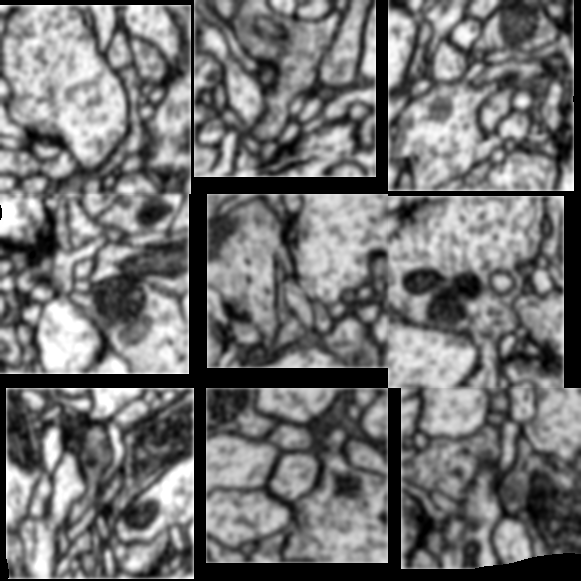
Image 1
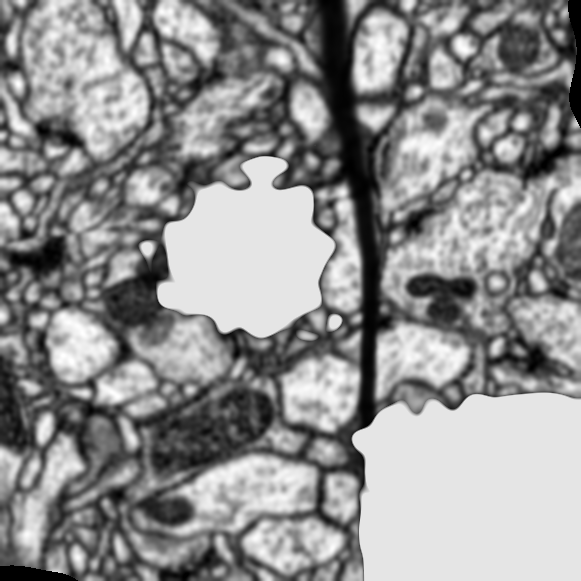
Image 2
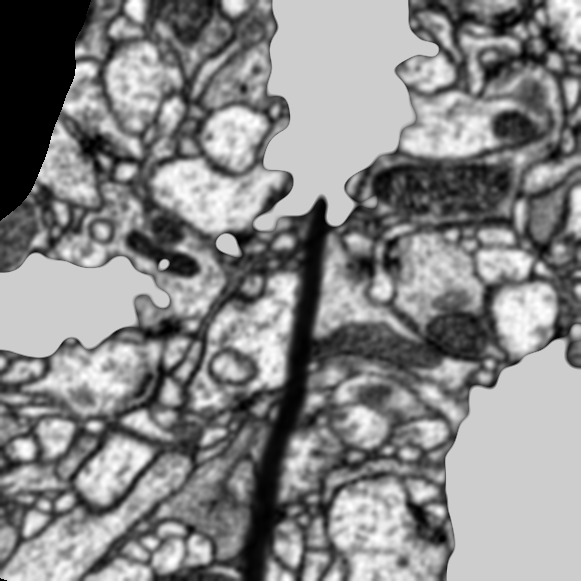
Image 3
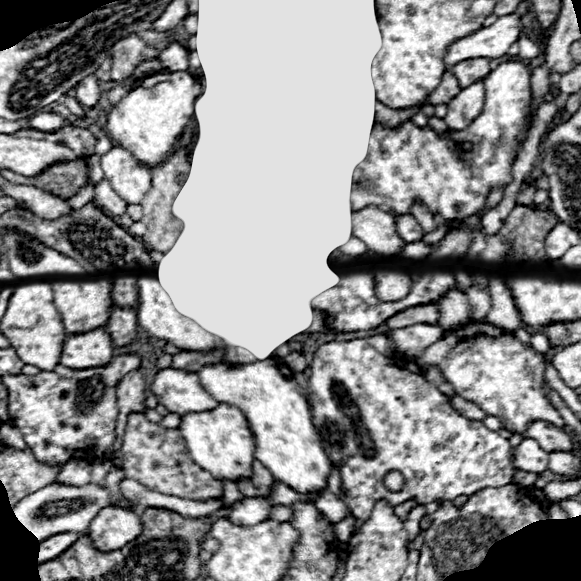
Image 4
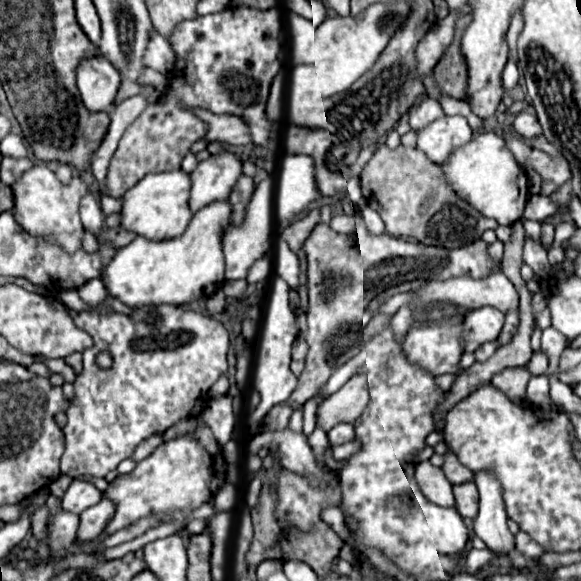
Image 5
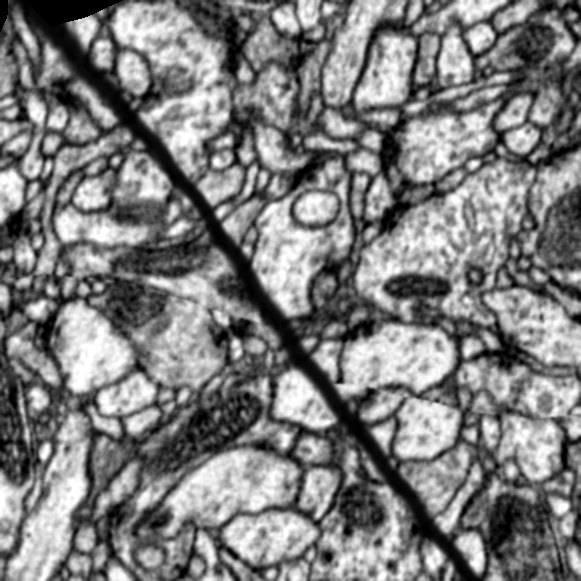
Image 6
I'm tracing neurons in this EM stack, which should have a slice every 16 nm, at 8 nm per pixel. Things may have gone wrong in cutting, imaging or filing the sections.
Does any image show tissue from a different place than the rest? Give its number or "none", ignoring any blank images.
none

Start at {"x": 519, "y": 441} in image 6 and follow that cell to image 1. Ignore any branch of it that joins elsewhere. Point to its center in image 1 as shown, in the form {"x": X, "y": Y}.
{"x": 565, "y": 424}

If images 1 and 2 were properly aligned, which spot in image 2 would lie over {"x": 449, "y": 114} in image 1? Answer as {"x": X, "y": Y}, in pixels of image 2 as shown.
{"x": 443, "y": 127}

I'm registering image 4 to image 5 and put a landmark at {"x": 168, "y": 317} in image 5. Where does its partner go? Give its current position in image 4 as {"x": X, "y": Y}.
{"x": 326, "y": 416}

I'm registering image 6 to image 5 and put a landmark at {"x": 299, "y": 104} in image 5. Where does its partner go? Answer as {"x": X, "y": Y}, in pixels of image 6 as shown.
{"x": 266, "y": 473}

